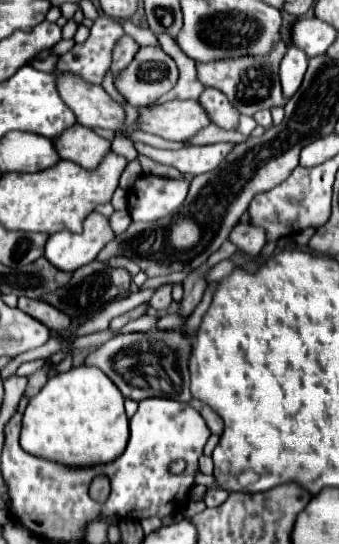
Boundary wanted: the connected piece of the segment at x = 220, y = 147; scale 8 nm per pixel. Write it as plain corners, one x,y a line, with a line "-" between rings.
135,143
135,149
139,155
145,155
163,165
171,165
171,167
179,169
181,173
201,175
205,171
215,169
225,159
225,155
233,149
233,143
213,143
213,145
203,145
203,147
191,145
191,147
185,147
179,151
155,149
145,143

